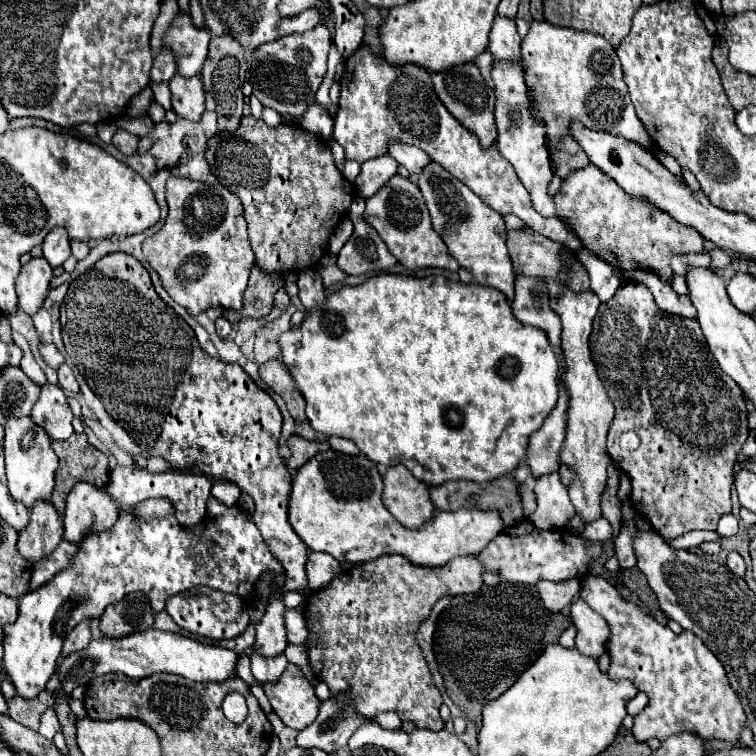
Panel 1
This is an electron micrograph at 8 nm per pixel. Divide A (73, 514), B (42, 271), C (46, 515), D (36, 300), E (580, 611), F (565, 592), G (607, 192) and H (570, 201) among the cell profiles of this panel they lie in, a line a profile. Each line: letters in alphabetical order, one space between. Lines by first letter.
A
B D
C
E
F
G H

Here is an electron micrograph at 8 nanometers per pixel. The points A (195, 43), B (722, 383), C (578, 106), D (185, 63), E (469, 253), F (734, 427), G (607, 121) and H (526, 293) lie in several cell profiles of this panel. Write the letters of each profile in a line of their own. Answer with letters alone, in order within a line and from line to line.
A D
B F
C G
E
H

